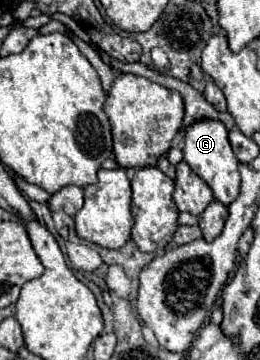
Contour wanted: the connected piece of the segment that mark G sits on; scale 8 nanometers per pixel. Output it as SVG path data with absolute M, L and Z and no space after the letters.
M200 118L192 122L184 132L184 160L188 166L204 180L214 192L214 198L222 204L230 204L236 200L240 192L240 174L238 174L238 158L232 152L232 146L228 142L228 130L220 120L212 118Z

